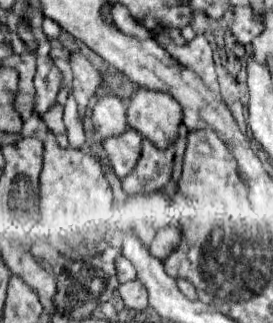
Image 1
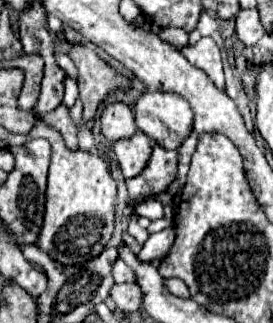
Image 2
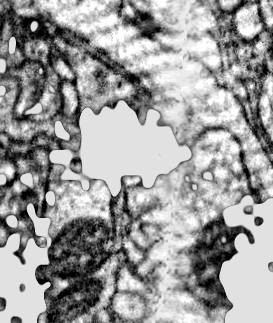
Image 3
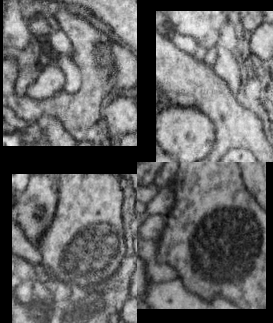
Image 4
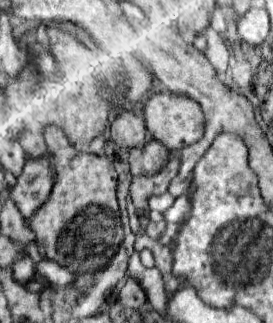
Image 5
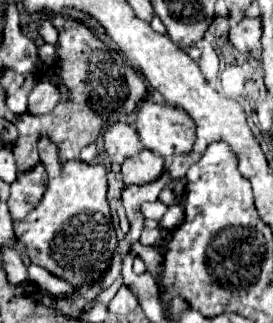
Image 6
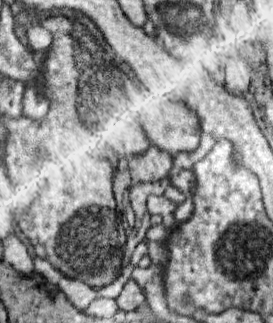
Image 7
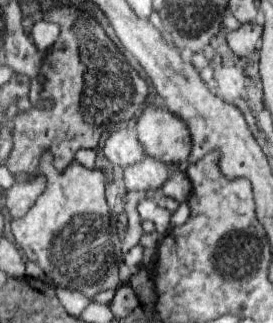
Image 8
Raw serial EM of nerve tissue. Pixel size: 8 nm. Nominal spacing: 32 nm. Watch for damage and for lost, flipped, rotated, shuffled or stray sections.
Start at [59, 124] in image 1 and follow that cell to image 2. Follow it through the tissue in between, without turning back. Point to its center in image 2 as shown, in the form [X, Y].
[60, 119]

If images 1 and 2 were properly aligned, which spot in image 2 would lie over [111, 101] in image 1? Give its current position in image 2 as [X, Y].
[118, 100]

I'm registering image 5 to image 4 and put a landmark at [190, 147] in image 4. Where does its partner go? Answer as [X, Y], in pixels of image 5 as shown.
[179, 130]

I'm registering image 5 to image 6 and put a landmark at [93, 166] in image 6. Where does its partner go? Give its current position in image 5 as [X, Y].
[101, 160]

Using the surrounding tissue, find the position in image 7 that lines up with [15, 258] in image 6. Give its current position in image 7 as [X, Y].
[22, 252]

